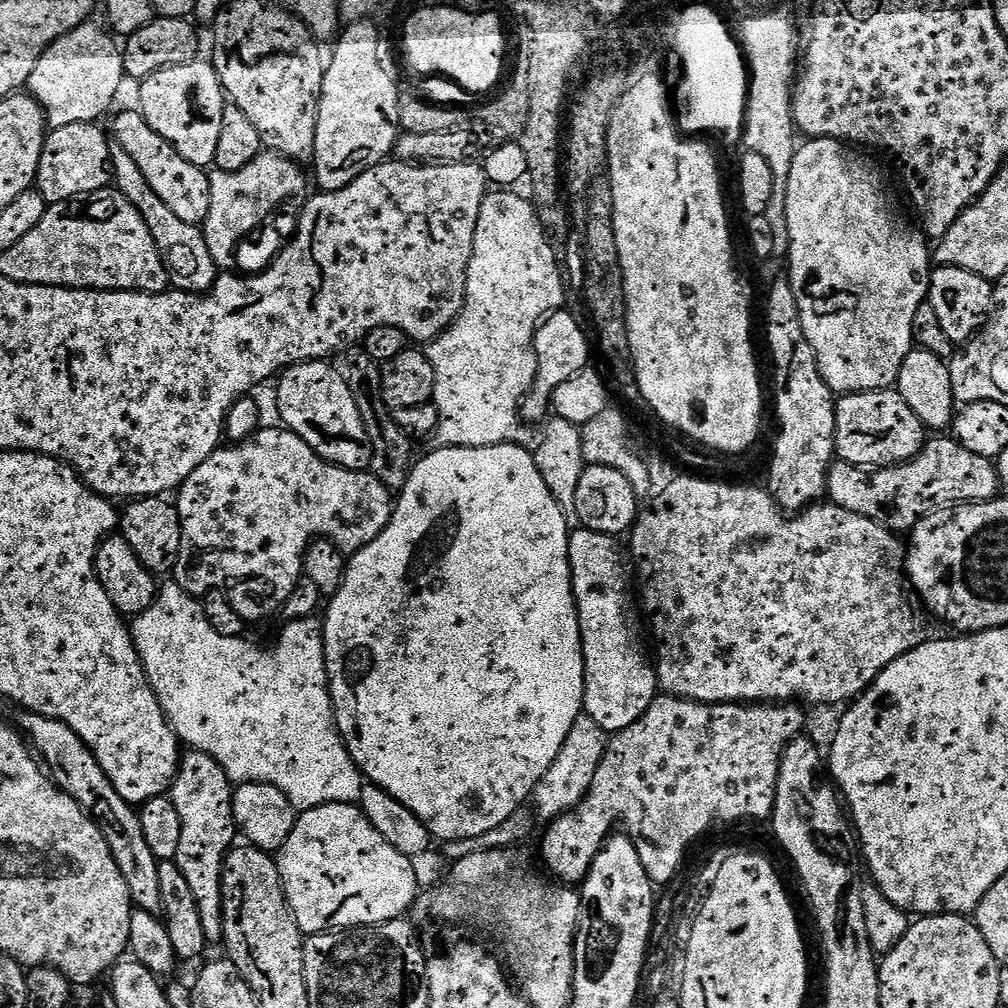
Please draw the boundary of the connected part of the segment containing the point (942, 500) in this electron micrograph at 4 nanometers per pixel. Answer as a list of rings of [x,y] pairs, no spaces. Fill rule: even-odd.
[[[951,438],[929,439],[913,460],[890,468],[869,470],[858,464],[833,463],[828,470],[826,496],[839,508],[862,514],[889,530],[904,524],[912,508],[928,506],[952,506],[957,502],[995,500],[1000,492],[1000,477],[996,475],[995,463],[978,454],[970,454]]]

